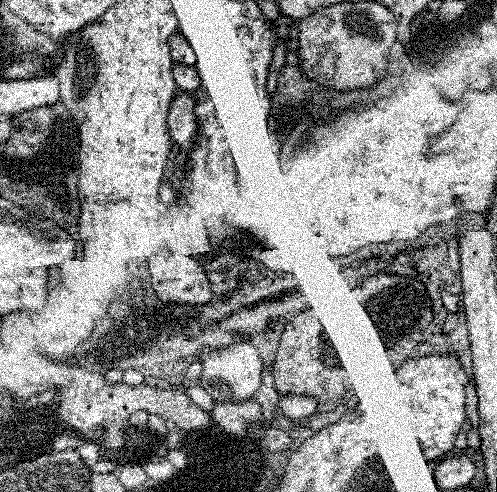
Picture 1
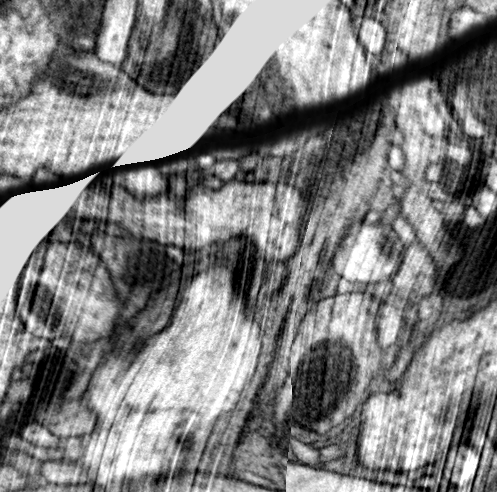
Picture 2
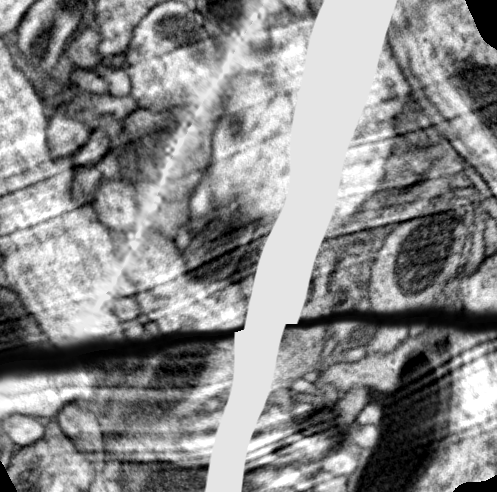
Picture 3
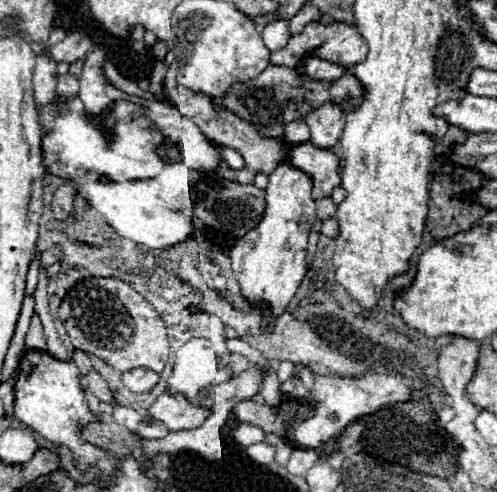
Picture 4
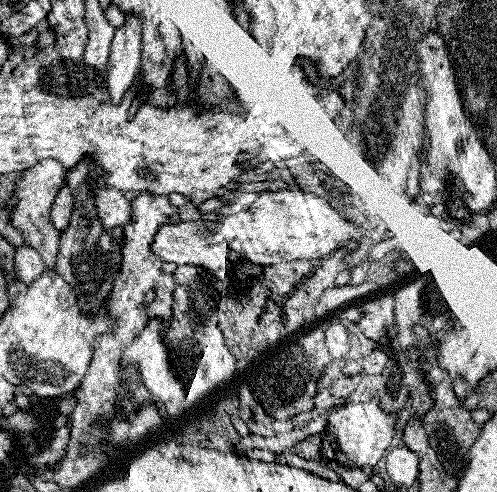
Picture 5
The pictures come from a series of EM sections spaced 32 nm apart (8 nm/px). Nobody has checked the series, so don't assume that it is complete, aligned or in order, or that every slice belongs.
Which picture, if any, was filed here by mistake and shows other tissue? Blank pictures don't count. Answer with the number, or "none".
none

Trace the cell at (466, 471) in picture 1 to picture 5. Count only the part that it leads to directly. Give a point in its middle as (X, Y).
(402, 467)

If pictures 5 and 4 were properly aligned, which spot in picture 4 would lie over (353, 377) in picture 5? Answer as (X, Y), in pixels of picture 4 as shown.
(106, 392)

